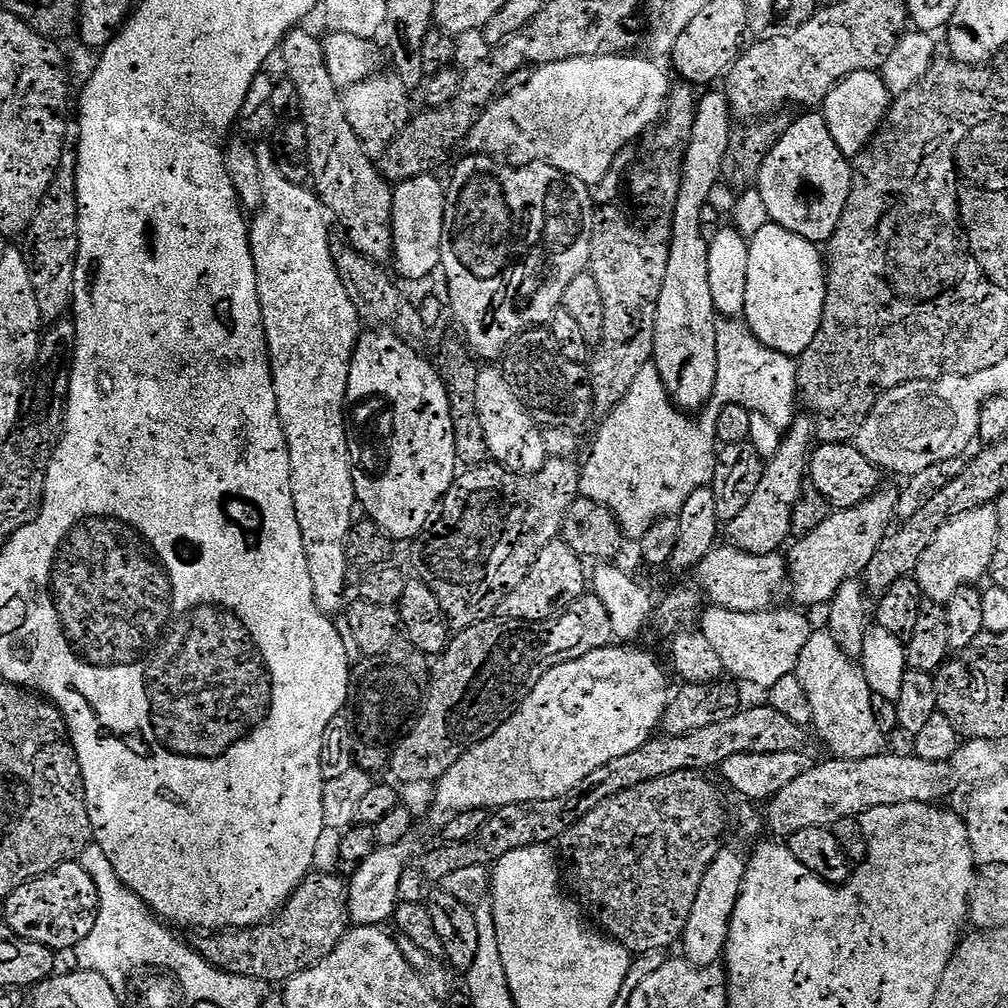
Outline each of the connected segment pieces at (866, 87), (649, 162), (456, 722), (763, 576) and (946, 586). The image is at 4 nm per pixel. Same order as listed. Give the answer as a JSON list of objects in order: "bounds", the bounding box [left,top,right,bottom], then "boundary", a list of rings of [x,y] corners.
[{"bounds":[822,71,890,158],"boundary":[[[879,71],[855,72],[830,90],[822,105],[822,115],[838,150],[855,158],[868,147],[870,139],[881,131],[890,107],[890,95]]]},{"bounds":[588,82,698,404],"boundary":[[[687,82],[677,85],[673,85],[669,91],[665,107],[666,119],[616,155],[611,170],[606,174],[606,178],[598,183],[594,192],[597,207],[588,270],[598,285],[602,306],[606,306],[606,338],[603,351],[600,351],[599,359],[596,359],[596,388],[600,388],[600,384],[612,384],[612,404],[624,394],[633,378],[638,378],[638,370],[642,370],[642,366],[652,360],[658,294],[662,294],[662,282],[665,281],[666,267],[669,265],[674,210],[681,192],[685,156],[692,142],[698,103],[693,85]]]},{"bounds":[390,594,613,784],"boundary":[[[585,594],[569,604],[567,609],[551,620],[505,620],[493,618],[483,620],[469,628],[457,631],[448,641],[444,653],[438,662],[435,687],[432,700],[424,712],[419,713],[415,727],[415,735],[407,739],[407,743],[394,748],[390,759],[390,769],[394,772],[395,781],[400,784],[425,784],[439,781],[445,776],[475,744],[490,738],[499,727],[507,722],[516,712],[524,699],[538,686],[538,682],[550,670],[560,664],[582,658],[599,648],[607,648],[613,643],[610,614],[606,614],[606,606],[594,594]]]},{"bounds":[694,546,790,612],"boundary":[[[715,546],[709,553],[702,558],[700,564],[694,569],[696,575],[695,583],[698,585],[699,591],[705,597],[710,598],[709,601],[713,605],[726,610],[744,611],[744,612],[767,612],[776,603],[776,595],[780,591],[785,591],[786,585],[790,580],[790,573],[788,570],[788,561],[780,552],[771,552],[770,554],[746,554],[742,550],[731,546]]]},{"bounds":[914,505,998,605],"boundary":[[[988,505],[956,516],[935,535],[934,542],[926,548],[914,573],[914,579],[920,585],[923,595],[940,605],[947,605],[958,594],[958,590],[968,585],[979,583],[978,580],[989,573],[992,558],[996,553],[998,536],[998,520],[995,507]]]}]

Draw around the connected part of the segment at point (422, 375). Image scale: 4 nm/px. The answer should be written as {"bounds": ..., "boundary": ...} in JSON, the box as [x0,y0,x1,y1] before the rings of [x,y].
{"bounds":[348,330,456,537],"boundary":[[[368,330],[361,335],[360,339],[356,341],[356,349],[352,355],[350,362],[350,378],[348,379],[348,396],[368,396],[368,392],[384,392],[384,396],[392,396],[392,400],[396,400],[396,448],[392,448],[392,472],[388,472],[388,476],[384,476],[384,480],[376,482],[376,488],[367,488],[364,486],[357,487],[356,499],[362,507],[365,508],[365,517],[372,521],[376,526],[380,527],[382,531],[392,531],[398,537],[411,536],[416,531],[424,531],[430,522],[427,515],[429,508],[435,504],[437,496],[448,486],[452,474],[452,459],[456,456],[455,440],[454,440],[454,422],[451,421],[451,406],[450,398],[447,397],[446,386],[443,385],[442,378],[439,377],[433,361],[428,360],[424,356],[419,356],[412,348],[413,345],[409,343],[403,336],[396,335],[391,330]]]}

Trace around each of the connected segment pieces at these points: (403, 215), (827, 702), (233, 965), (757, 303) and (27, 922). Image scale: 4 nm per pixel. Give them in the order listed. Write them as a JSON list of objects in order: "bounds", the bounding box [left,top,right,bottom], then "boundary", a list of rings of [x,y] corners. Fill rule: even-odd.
[{"bounds":[392,175,446,281],"boundary":[[[435,175],[419,176],[413,180],[402,180],[395,185],[394,198],[394,246],[392,254],[395,275],[401,281],[428,280],[432,271],[440,268],[440,247],[444,233],[444,211],[446,210],[446,188],[436,181]]]},{"bounds":[795,630,885,760],"boundary":[[[816,630],[813,631],[812,636],[802,647],[801,656],[798,658],[795,676],[802,684],[802,689],[806,690],[806,698],[810,698],[810,710],[812,711],[812,723],[811,727],[816,728],[818,735],[824,739],[824,744],[829,748],[831,755],[837,760],[861,760],[862,758],[870,758],[871,756],[879,756],[885,751],[884,748],[884,732],[880,729],[880,724],[876,721],[876,712],[874,710],[874,698],[866,698],[864,704],[854,704],[858,702],[858,696],[848,696],[848,690],[846,690],[846,696],[840,692],[840,688],[836,690],[836,702],[832,700],[834,698],[834,692],[832,690],[826,690],[830,688],[830,680],[826,680],[826,674],[822,676],[822,670],[816,666],[816,650],[838,650],[839,646],[834,638],[831,636],[828,630]]]},{"bounds":[194,871,349,982],"boundary":[[[313,871],[271,920],[252,928],[201,935],[201,940],[194,944],[196,951],[203,960],[230,974],[261,982],[291,980],[325,960],[349,931],[348,885],[336,876]]]},{"bounds":[743,223,826,358],"boundary":[[[769,223],[748,240],[743,319],[770,350],[798,358],[814,342],[826,302],[825,257],[806,238]]]},{"bounds":[3,862,100,950],"boundary":[[[79,862],[60,864],[53,872],[47,872],[44,876],[18,886],[3,904],[3,923],[11,932],[24,940],[38,942],[53,950],[72,950],[77,944],[81,944],[90,930],[94,930],[96,912],[100,908],[94,878],[86,874]]]}]

